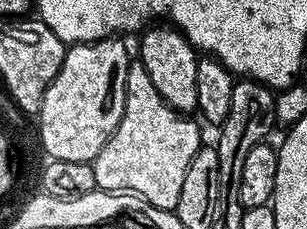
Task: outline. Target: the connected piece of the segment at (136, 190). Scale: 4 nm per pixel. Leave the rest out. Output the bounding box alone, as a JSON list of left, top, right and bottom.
[91,61,202,212]

